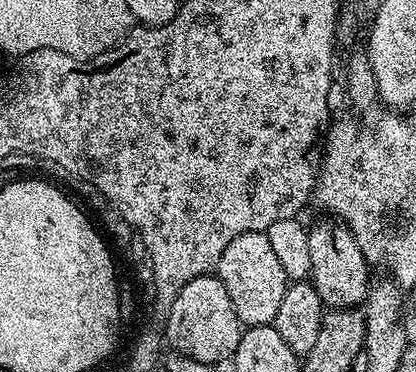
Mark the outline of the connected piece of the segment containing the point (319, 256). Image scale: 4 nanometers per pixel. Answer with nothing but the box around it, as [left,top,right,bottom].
[308,218,372,309]

